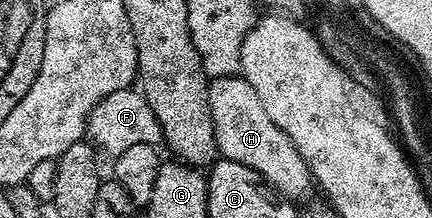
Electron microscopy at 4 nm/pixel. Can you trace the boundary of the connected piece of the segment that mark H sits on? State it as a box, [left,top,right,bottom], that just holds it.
[207,75,313,200]

